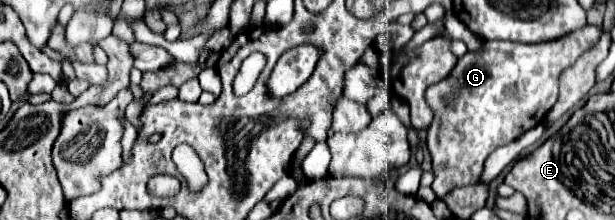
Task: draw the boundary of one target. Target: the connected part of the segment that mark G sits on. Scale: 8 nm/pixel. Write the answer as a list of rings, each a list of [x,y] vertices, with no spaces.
[[[586,25],[584,29],[568,33],[558,41],[546,41],[534,45],[524,45],[514,41],[486,41],[480,51],[466,53],[464,57],[460,57],[452,73],[426,91],[428,105],[434,111],[434,121],[428,127],[426,143],[432,155],[432,169],[434,169],[432,191],[436,193],[436,197],[442,199],[448,191],[456,187],[478,183],[484,161],[494,149],[508,145],[510,141],[518,139],[524,131],[540,125],[546,113],[558,101],[560,73],[566,67],[570,67],[594,43],[596,41],[588,41],[588,25]]]

